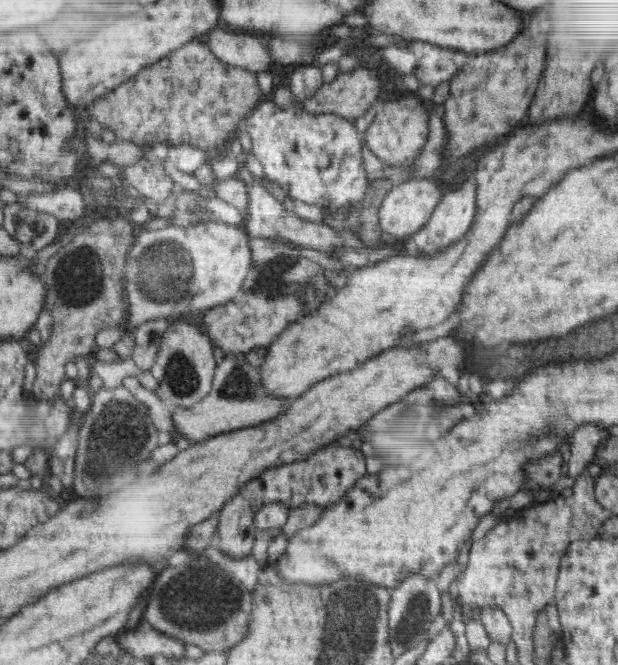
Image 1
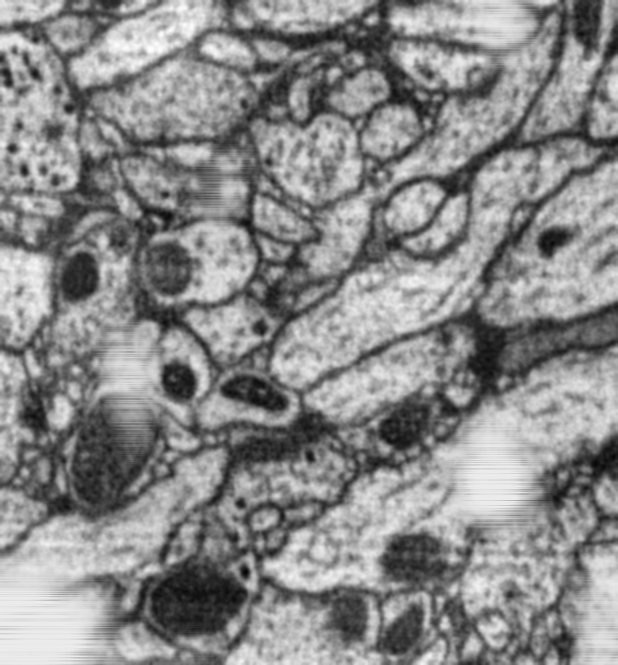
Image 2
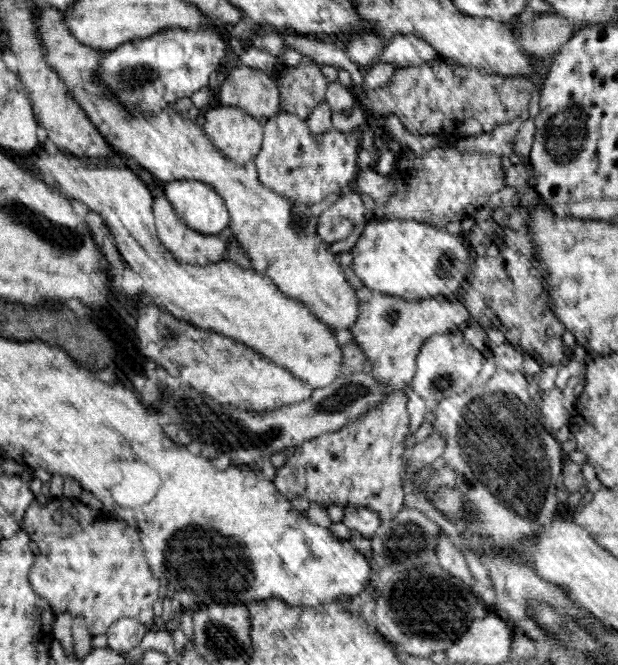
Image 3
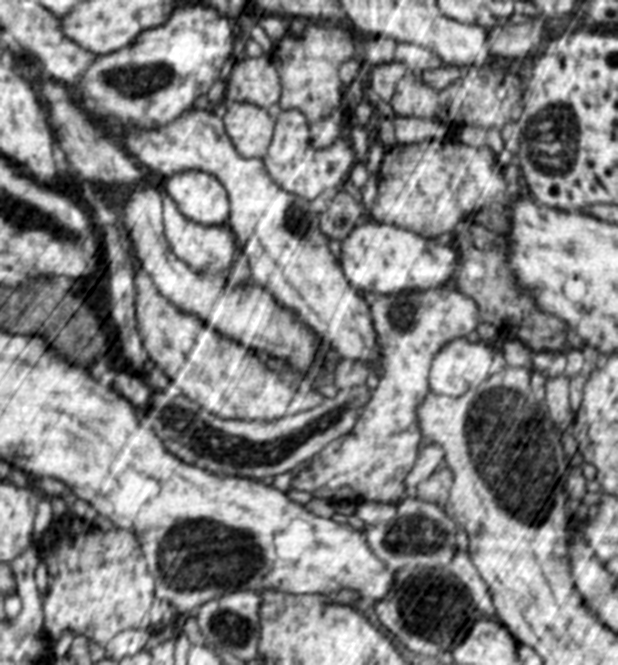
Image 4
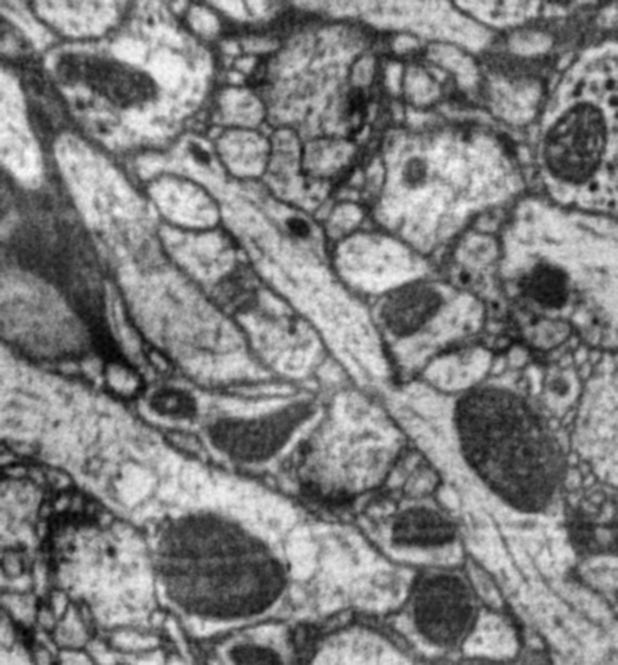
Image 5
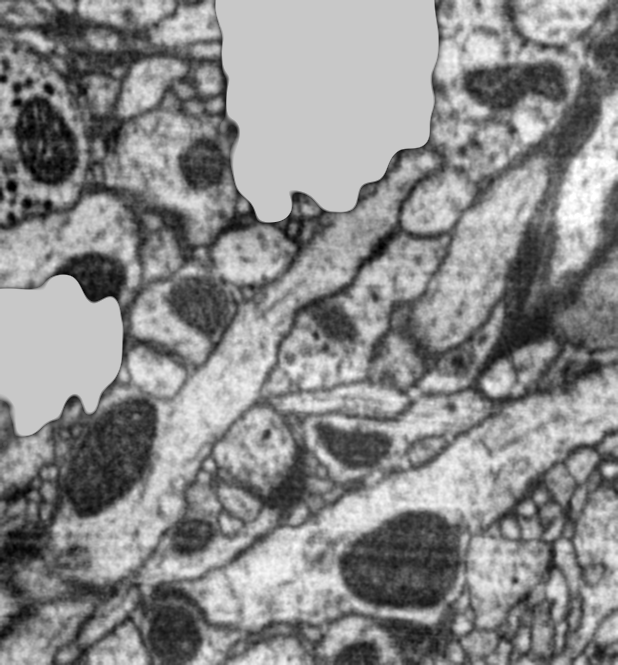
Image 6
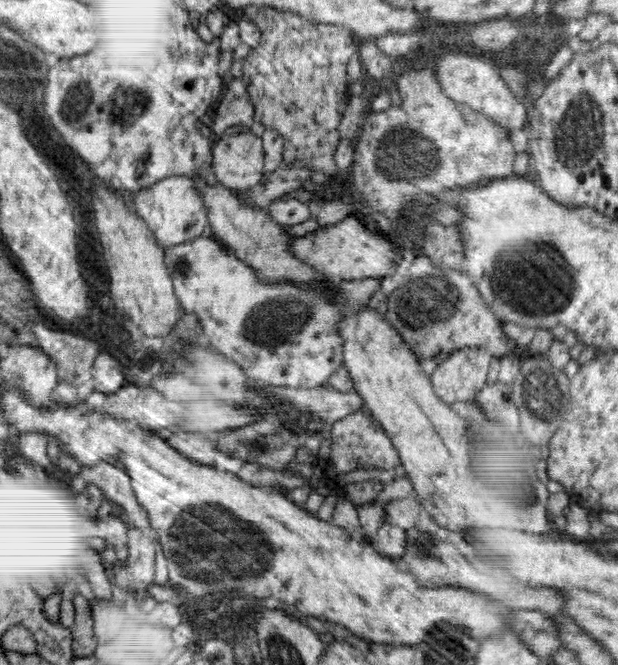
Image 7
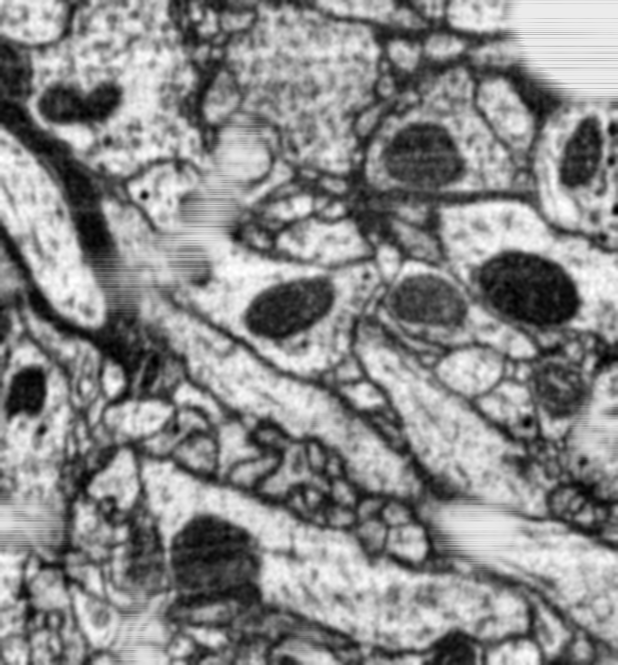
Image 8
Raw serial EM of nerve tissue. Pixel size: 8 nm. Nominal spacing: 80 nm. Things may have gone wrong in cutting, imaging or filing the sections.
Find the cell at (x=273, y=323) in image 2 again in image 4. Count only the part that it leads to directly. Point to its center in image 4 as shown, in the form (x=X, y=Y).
(x=366, y=464)

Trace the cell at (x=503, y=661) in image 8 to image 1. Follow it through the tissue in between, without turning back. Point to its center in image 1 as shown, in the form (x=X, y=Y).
(x=144, y=642)

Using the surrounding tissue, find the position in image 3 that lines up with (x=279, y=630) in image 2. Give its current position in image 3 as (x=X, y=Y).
(x=338, y=630)

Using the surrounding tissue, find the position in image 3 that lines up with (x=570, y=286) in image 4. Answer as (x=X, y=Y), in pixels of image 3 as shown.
(x=566, y=288)

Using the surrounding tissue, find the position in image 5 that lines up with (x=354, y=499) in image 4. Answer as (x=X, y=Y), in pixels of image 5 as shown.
(x=348, y=497)

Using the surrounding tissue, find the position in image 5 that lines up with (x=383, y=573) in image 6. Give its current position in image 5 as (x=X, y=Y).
(x=243, y=581)

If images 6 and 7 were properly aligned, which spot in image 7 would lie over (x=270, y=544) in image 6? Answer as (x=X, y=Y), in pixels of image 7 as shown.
(x=347, y=545)

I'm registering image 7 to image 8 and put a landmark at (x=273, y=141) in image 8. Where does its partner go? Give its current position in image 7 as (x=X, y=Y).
(x=271, y=150)

